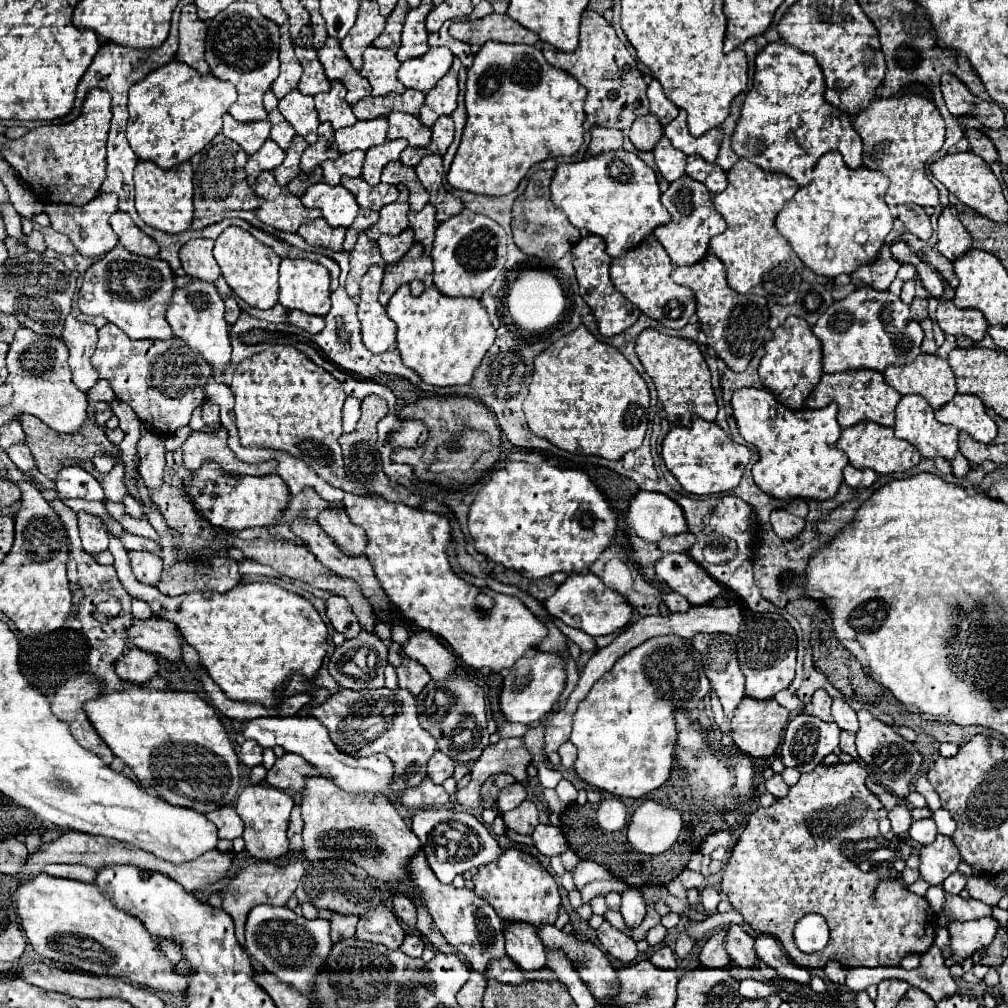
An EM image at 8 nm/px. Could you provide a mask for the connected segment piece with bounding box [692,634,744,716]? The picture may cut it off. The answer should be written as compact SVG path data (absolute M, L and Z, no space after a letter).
M696 634L692 644L700 652L704 672L728 716L744 698L744 676L736 660L736 642L728 634Z

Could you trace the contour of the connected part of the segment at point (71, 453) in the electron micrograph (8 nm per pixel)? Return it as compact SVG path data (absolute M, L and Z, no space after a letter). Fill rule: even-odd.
M100 380L100 382L90 390L88 418L84 420L84 426L82 426L80 430L76 430L76 434L60 434L60 432L54 432L52 428L48 428L46 424L42 424L38 418L32 418L32 416L28 416L28 414L22 414L22 416L18 418L18 422L22 422L20 426L22 426L24 434L26 434L24 444L30 448L32 456L36 458L36 468L38 468L46 478L54 480L56 474L58 474L58 470L62 468L60 462L66 460L66 458L92 460L94 454L98 454L98 452L106 452L106 454L110 454L110 456L118 456L118 462L120 462L120 450L118 450L118 446L114 446L114 444L106 438L104 428L100 428L100 426L94 424L94 402L98 402L98 400L110 402L112 398L114 398L114 392L112 392L110 384L104 382L104 380Z

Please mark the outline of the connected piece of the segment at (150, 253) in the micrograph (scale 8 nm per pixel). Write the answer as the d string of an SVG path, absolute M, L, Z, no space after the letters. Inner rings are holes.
M124 212L112 214L110 226L112 226L112 230L116 232L118 242L120 242L126 250L130 250L132 254L148 256L148 258L158 258L158 252L160 252L158 244L156 244L150 236L146 236L146 234L134 224L134 220L132 220L128 214L124 214Z

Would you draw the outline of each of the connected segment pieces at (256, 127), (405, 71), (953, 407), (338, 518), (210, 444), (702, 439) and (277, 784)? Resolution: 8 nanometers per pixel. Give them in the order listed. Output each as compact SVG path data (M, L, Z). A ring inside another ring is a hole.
M224 114L224 128L222 134L234 142L238 142L246 154L254 154L270 136L270 122L260 120L260 122L248 122L242 124L234 120L230 114Z
M430 48L428 54L406 60L398 70L398 80L406 88L428 92L448 72L452 60L454 56L448 48Z
M956 394L950 402L936 410L936 420L942 424L952 424L984 444L990 444L996 438L996 422L986 414L986 408L978 396Z
M326 508L318 514L318 524L322 530L336 540L336 544L346 552L346 554L364 554L364 544L366 536L364 530L356 524L350 522L348 514L342 508Z
M214 430L214 432L192 432L186 442L182 444L184 452L184 466L186 470L198 470L204 462L218 462L222 470L232 474L250 474L250 476L266 476L274 474L276 462L266 460L260 464L246 464L240 462L234 452L226 444L226 430Z
M692 418L690 428L674 426L662 442L662 460L666 468L676 476L684 490L698 496L720 494L736 488L750 456L752 452L748 446L736 444L716 422L706 422L704 418Z
M284 754L276 760L274 768L268 770L268 784L280 790L304 790L306 778L322 776L318 770L314 770L312 764L308 764L298 754Z

